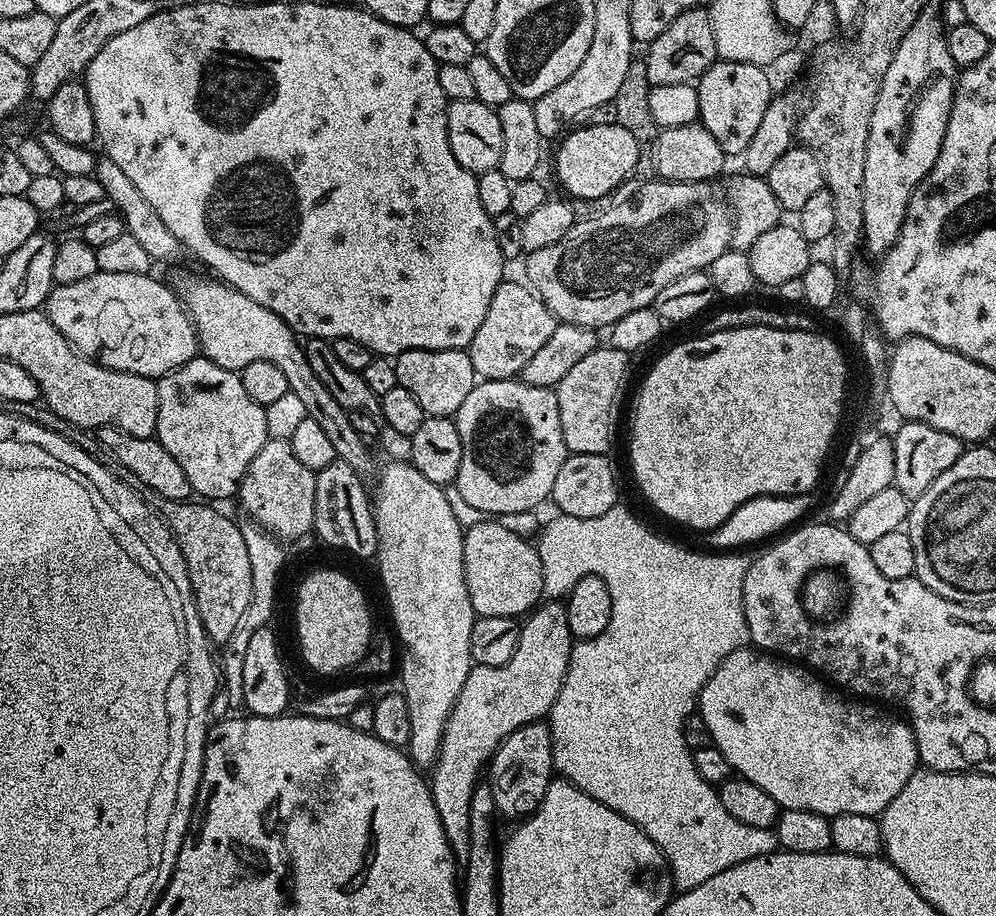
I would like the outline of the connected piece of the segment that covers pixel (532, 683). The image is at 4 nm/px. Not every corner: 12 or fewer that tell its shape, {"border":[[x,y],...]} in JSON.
{"border":[[552,600],[510,662],[476,664],[450,710],[430,787],[457,861],[498,745],[543,721],[574,643]]}

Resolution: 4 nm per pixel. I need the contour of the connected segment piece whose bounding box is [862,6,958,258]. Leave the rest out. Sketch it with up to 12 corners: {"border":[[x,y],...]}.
{"border":[[926,6],[882,78],[863,247],[894,246],[946,138],[958,69]]}

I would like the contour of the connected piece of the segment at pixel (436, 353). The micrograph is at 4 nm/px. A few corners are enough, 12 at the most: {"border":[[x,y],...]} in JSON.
{"border":[[406,350],[396,382],[425,416],[455,417],[478,382],[467,351]]}

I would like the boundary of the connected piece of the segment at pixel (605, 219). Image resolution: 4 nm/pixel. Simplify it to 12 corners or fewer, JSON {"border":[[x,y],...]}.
{"border":[[653,179],[523,261],[607,329],[731,245],[715,183]]}

